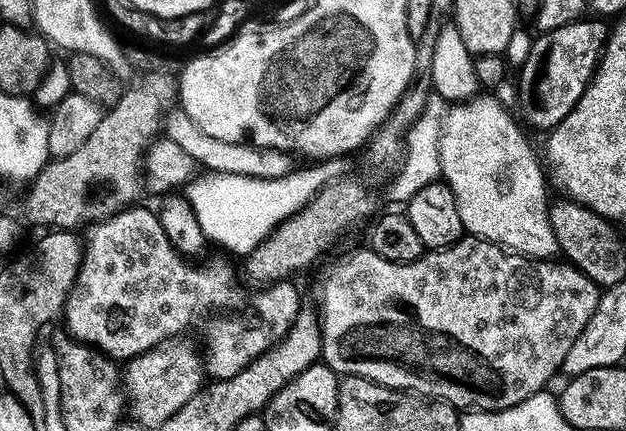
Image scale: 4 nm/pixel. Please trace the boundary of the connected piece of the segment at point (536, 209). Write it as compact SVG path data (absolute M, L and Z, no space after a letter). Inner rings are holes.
M478 94L468 102L455 103L451 105L443 115L441 140L438 142L438 155L440 156L441 177L452 188L453 195L456 196L457 211L463 229L473 237L488 239L503 249L520 254L522 257L532 258L535 261L547 261L555 259L560 252L559 242L556 240L555 234L552 232L550 220L550 199L548 200L548 190L546 188L546 180L542 172L542 168L534 154L533 148L530 146L525 134L520 130L519 126L512 121L509 115L509 109L505 107L495 95Z

